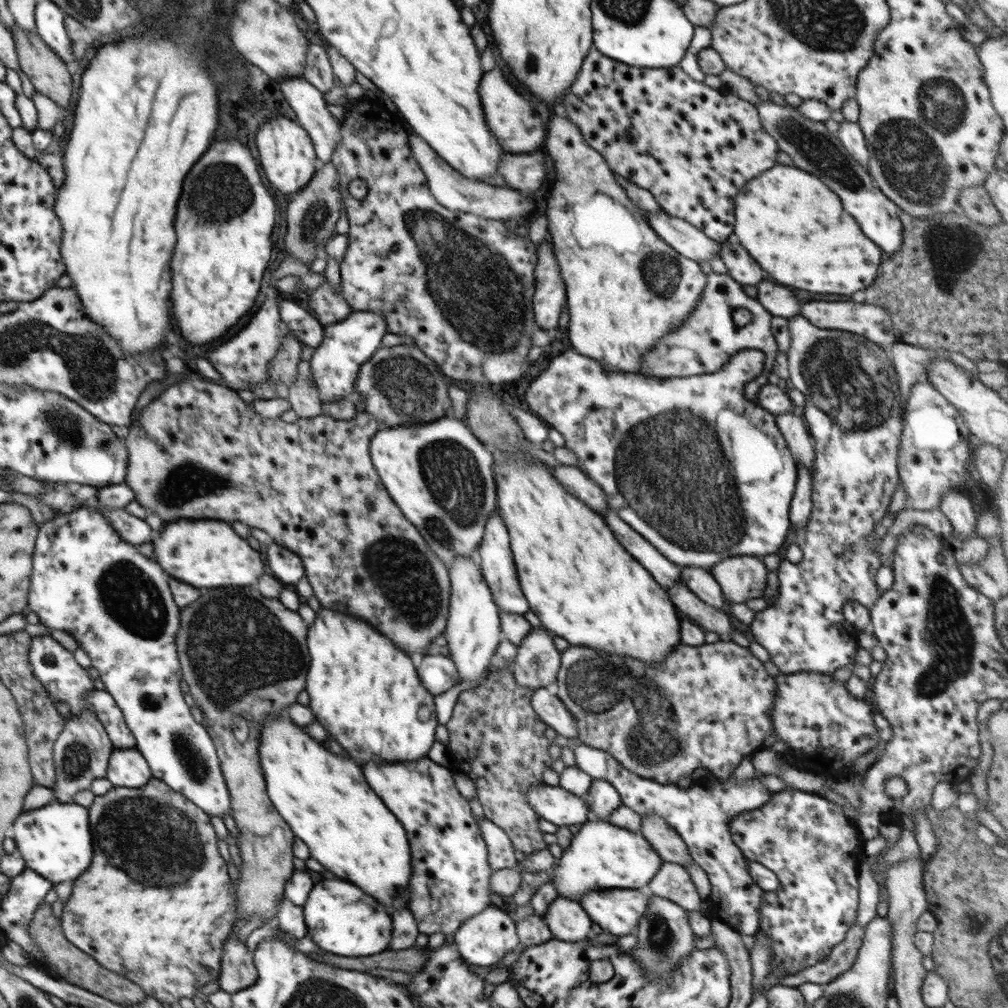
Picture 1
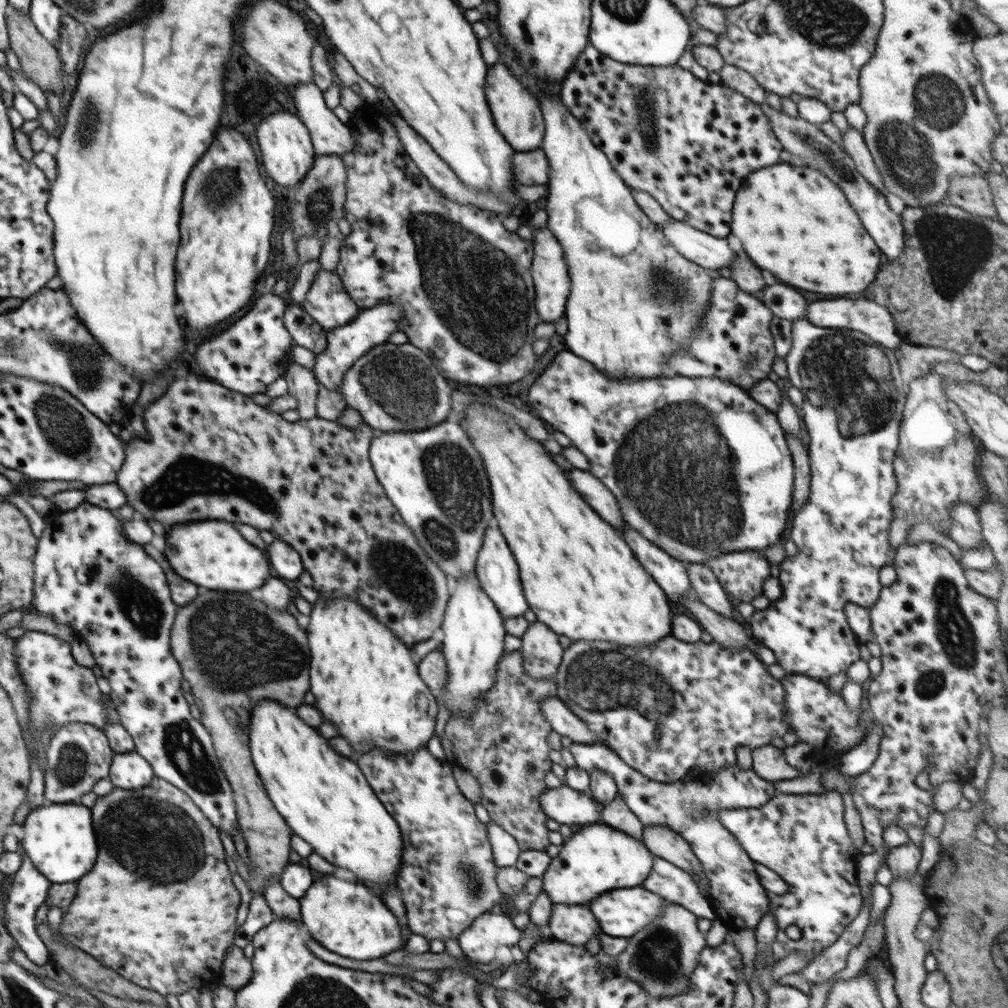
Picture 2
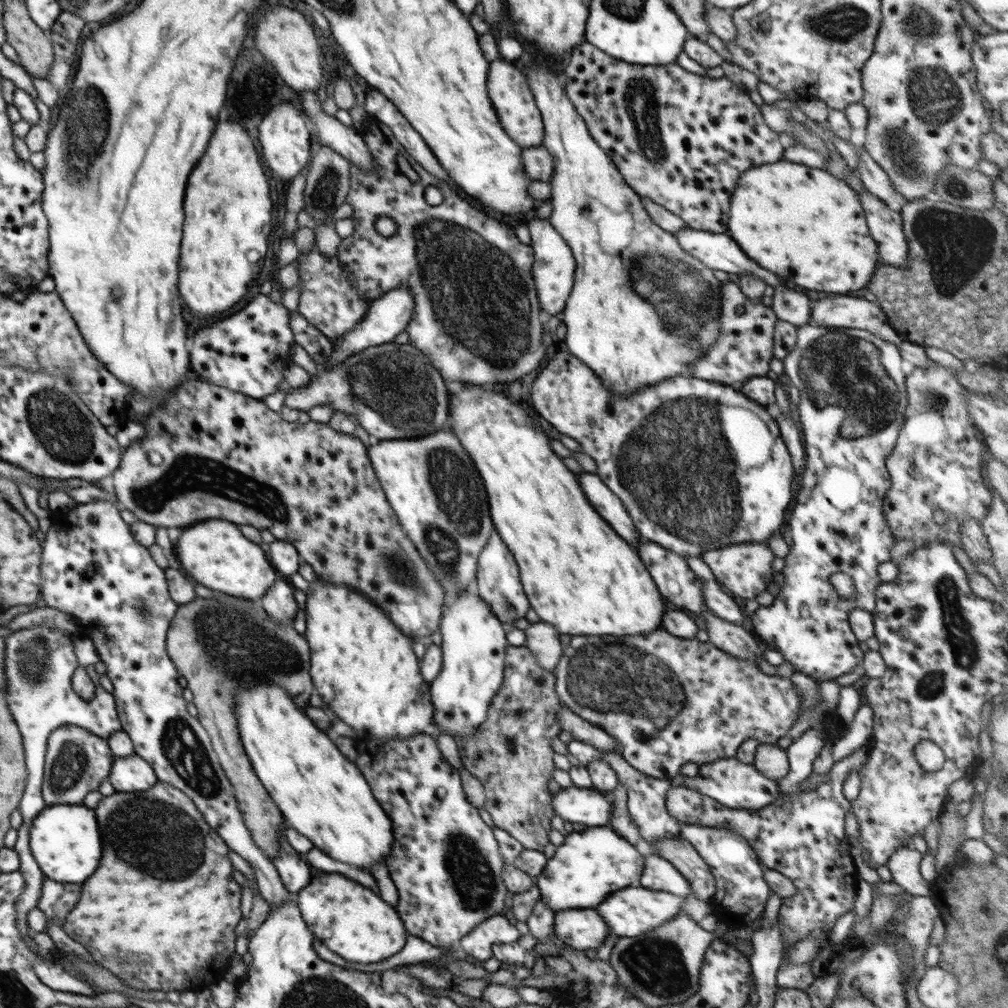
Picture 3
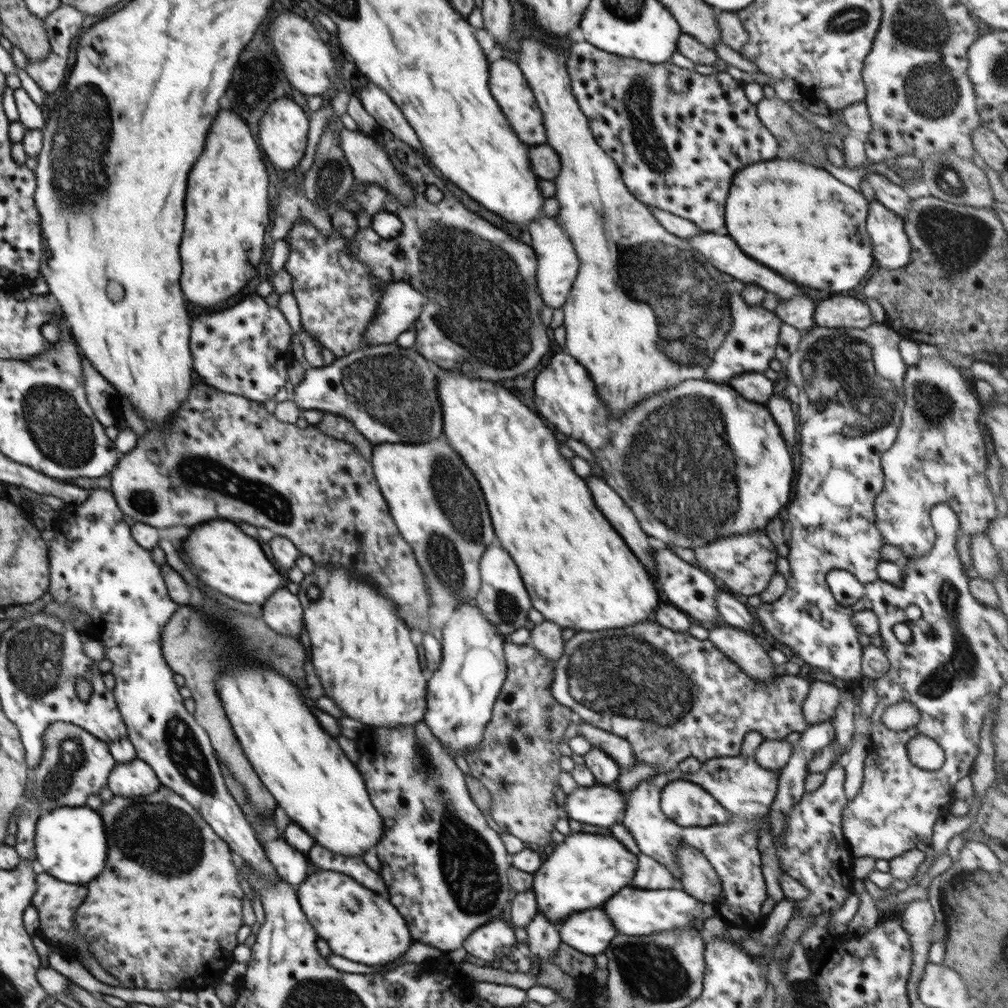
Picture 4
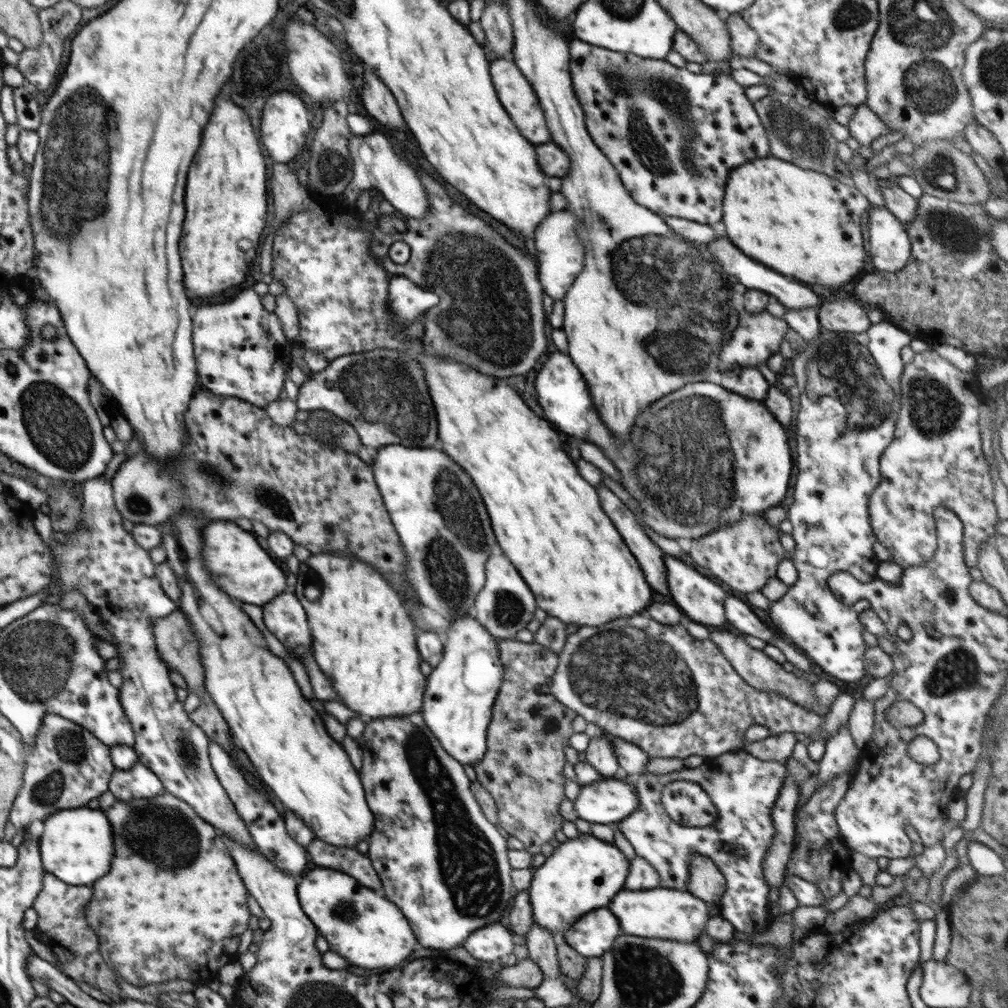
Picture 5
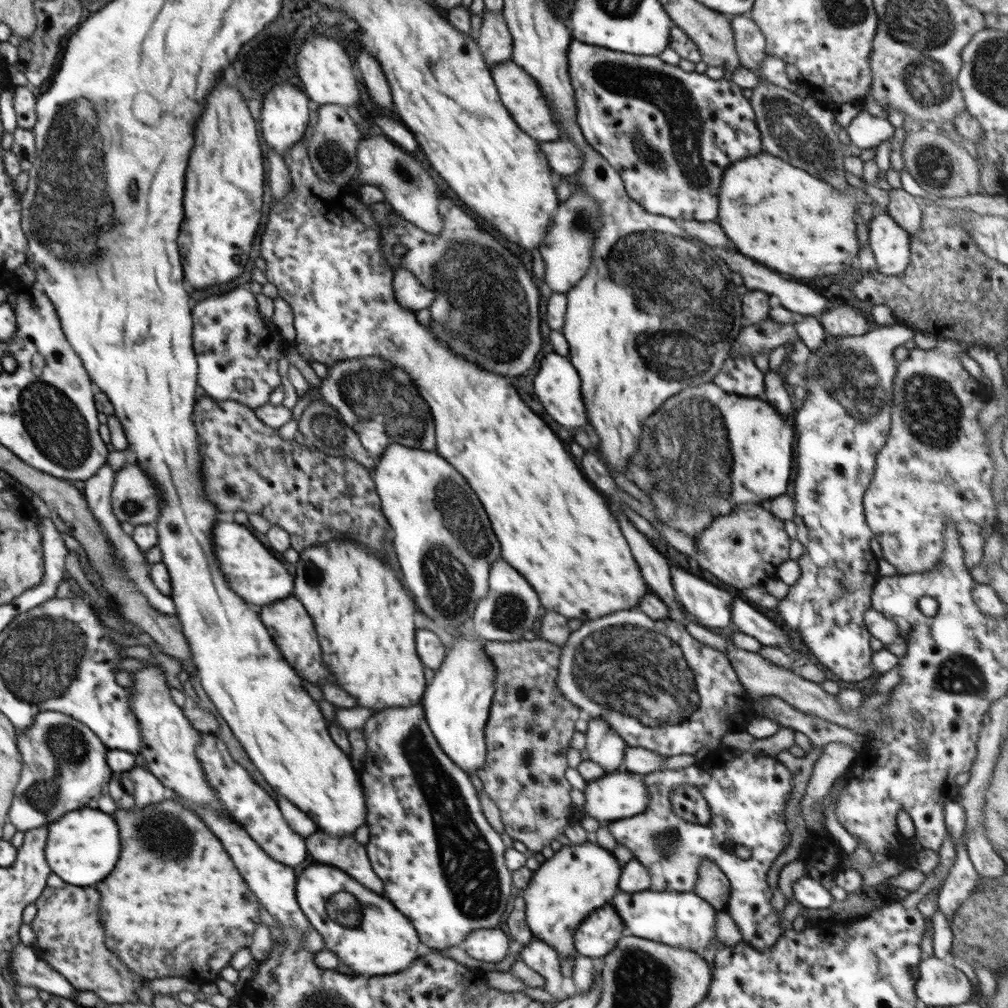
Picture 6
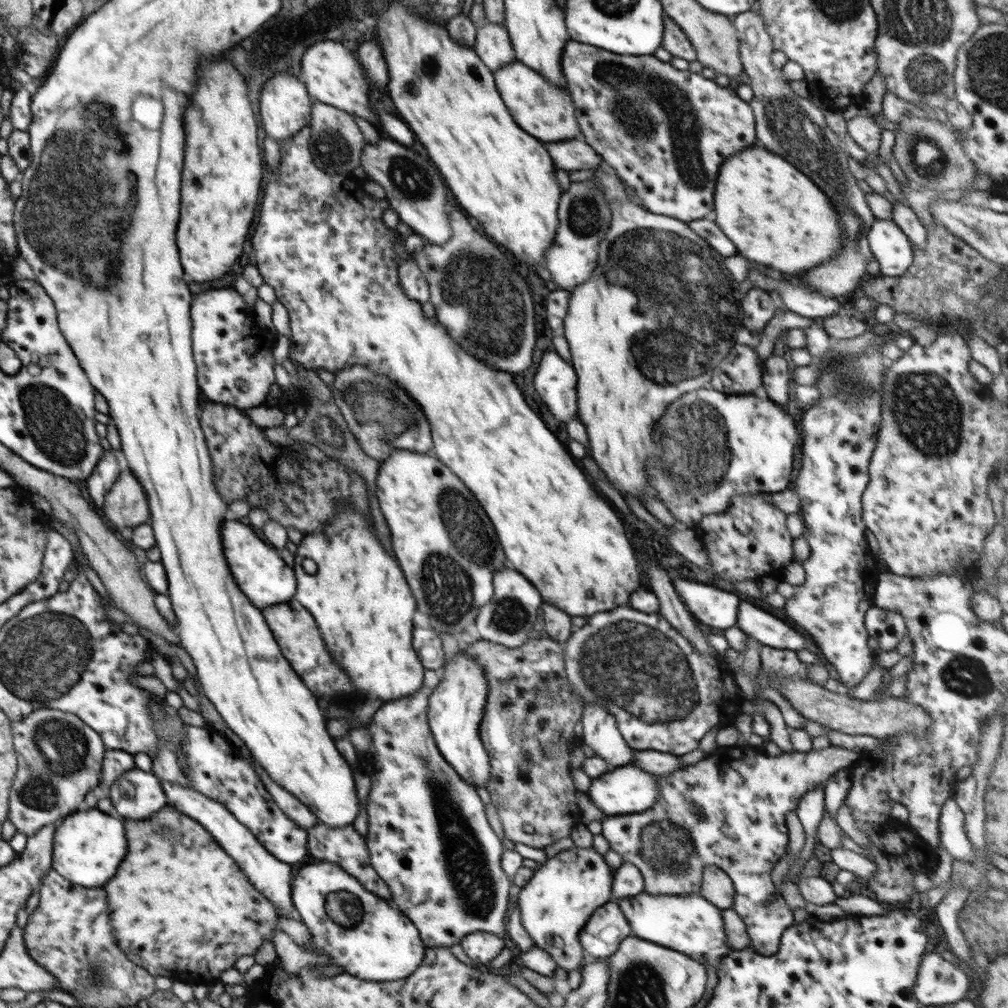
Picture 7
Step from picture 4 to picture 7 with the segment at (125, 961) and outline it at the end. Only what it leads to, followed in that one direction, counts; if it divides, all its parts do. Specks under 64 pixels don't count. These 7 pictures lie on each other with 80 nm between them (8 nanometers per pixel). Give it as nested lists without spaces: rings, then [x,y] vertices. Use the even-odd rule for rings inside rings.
[[[166,804],[148,820],[140,820],[140,822],[124,820],[124,830],[126,830],[126,838],[128,838],[128,854],[126,854],[124,862],[120,864],[120,870],[116,870],[116,874],[104,884],[104,890],[108,892],[112,934],[116,934],[118,946],[124,950],[124,954],[128,954],[128,958],[132,958],[131,961],[134,964],[147,970],[153,977],[166,977],[189,985],[204,984],[204,986],[208,986],[218,981],[222,971],[235,968],[234,964],[240,956],[244,954],[255,956],[255,952],[264,941],[273,940],[275,930],[280,929],[276,920],[282,916],[279,916],[276,907],[259,890],[254,890],[255,886],[248,882],[248,878],[242,874],[238,864],[216,844],[216,840],[197,820],[188,818],[185,814],[179,813],[178,810]]]

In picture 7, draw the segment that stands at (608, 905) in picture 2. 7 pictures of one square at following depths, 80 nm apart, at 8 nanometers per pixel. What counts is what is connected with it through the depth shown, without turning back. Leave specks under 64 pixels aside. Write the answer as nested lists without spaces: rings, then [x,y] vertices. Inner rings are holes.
[[[646,891],[615,900],[628,919],[632,935],[657,945],[680,951],[700,964],[715,966],[719,972],[719,964],[725,954],[731,953],[727,943],[727,934],[723,927],[722,912],[699,894],[684,896],[651,895]]]

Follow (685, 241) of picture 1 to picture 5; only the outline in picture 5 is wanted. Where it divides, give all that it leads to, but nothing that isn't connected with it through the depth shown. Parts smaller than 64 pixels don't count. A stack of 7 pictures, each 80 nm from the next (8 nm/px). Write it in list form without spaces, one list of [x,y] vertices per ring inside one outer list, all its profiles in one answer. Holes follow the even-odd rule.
[[[720,238],[711,240],[709,243],[704,244],[704,247],[713,254],[717,262],[721,264],[723,270],[726,271],[729,276],[736,276],[740,284],[744,284],[747,289],[761,290],[769,295],[776,296],[779,302],[786,309],[800,310],[808,308],[808,306],[820,306],[820,296],[816,296],[810,288],[806,286],[800,286],[796,282],[790,282],[788,278],[784,278],[782,274],[770,270],[770,268],[764,268],[762,264],[758,264],[756,260],[748,258],[746,254],[742,254],[730,240],[726,238]]]

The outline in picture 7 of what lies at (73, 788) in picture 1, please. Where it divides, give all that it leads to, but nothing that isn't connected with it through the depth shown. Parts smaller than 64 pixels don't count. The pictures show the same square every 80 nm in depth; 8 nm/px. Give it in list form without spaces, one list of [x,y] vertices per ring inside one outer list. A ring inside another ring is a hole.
[[[37,709],[22,722],[12,722],[14,748],[18,752],[18,772],[10,790],[10,816],[8,820],[18,828],[18,832],[32,836],[43,826],[58,821],[66,814],[84,807],[84,796],[99,786],[102,763],[107,747],[100,735],[80,720],[79,716],[55,709]]]

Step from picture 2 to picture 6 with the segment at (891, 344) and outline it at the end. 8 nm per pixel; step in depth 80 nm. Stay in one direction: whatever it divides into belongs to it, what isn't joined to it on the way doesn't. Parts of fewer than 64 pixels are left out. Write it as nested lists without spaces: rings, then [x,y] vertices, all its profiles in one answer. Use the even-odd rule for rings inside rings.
[[[831,304],[819,320],[824,330],[832,336],[860,336],[870,332],[872,324],[862,312],[848,304]]]

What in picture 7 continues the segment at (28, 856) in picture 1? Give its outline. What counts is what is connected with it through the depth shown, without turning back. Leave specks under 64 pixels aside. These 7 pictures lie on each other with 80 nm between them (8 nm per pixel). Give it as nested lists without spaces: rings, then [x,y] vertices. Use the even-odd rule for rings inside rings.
[[[82,807],[81,810],[88,812],[70,813],[56,827],[51,868],[66,880],[72,880],[74,884],[86,888],[98,888],[104,886],[116,874],[120,862],[124,860],[128,848],[126,834],[120,820],[100,812],[97,808]]]

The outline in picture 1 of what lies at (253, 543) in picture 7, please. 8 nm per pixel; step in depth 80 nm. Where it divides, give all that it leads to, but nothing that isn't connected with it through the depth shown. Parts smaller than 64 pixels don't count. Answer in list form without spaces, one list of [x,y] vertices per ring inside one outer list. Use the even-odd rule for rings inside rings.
[[[186,520],[164,525],[158,538],[152,542],[152,558],[170,576],[188,582],[196,588],[218,588],[218,586],[254,586],[264,570],[264,556],[250,548],[244,538],[240,538],[230,524],[222,520]]]

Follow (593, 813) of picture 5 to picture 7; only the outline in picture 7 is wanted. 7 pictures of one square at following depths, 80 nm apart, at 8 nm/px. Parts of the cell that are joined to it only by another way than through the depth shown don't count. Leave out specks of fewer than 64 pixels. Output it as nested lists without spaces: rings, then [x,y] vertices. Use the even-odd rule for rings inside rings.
[[[631,763],[615,767],[613,771],[592,779],[587,792],[592,804],[599,808],[604,816],[610,817],[627,816],[627,814],[648,810],[656,802],[658,793],[657,775],[650,774],[647,770],[642,770]]]

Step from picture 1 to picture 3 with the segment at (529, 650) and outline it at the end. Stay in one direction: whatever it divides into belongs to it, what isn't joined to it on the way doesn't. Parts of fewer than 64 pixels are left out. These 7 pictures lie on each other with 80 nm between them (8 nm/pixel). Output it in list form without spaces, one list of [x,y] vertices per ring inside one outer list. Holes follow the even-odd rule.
[[[542,621],[531,623],[524,634],[526,636],[524,646],[532,652],[538,666],[554,672],[563,655],[560,633],[556,631],[555,626]]]

